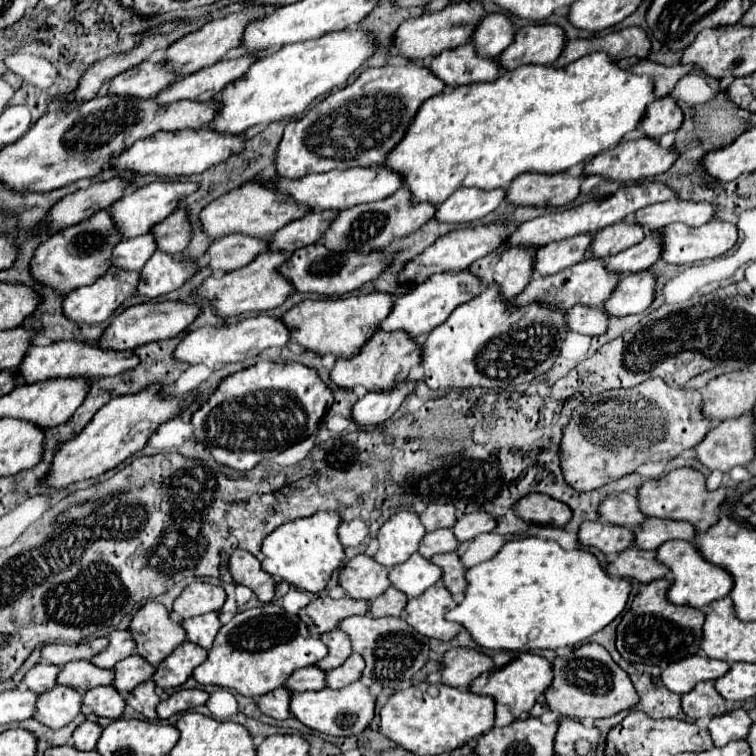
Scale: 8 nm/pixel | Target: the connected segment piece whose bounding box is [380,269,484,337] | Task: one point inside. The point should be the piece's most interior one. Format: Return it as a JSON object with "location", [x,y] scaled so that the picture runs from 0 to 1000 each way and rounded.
{"location":[569,399]}

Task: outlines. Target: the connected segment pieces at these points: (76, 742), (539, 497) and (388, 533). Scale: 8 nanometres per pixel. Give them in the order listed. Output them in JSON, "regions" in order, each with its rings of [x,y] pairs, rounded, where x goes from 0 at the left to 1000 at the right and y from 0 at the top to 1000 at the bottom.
{"regions":[[[[111,954],[95,970],[95,988],[101,988],[103,993],[122,993],[130,975],[132,975],[132,970],[135,970],[135,962],[130,956]]],[[[704,652],[690,657],[680,665],[683,681],[693,692],[706,694],[730,694],[730,697],[746,697],[757,687],[757,676],[749,665],[733,663],[730,657],[722,657],[717,652]]],[[[526,676],[503,697],[497,708],[500,729],[492,737],[513,753],[534,745],[545,731],[550,731],[561,705],[561,694],[548,676]]]]}

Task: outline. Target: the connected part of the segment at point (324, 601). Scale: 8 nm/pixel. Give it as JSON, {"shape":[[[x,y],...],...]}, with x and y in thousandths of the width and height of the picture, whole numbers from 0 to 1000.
{"shape":[[[421,790],[413,798],[407,798],[402,806],[394,808],[394,816],[407,827],[407,835],[413,840],[426,840],[434,832],[447,829],[447,821],[466,816],[466,813],[484,813],[487,798],[471,795],[463,790],[452,792],[437,792],[437,790]]]}

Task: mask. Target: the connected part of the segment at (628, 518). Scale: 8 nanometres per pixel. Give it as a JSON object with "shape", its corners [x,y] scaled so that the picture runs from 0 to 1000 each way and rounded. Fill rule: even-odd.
{"shape":[[[810,652],[802,660],[791,665],[791,681],[794,687],[802,687],[810,694],[820,697],[841,697],[847,694],[854,684],[844,679],[844,663],[839,655],[831,652]]]}

